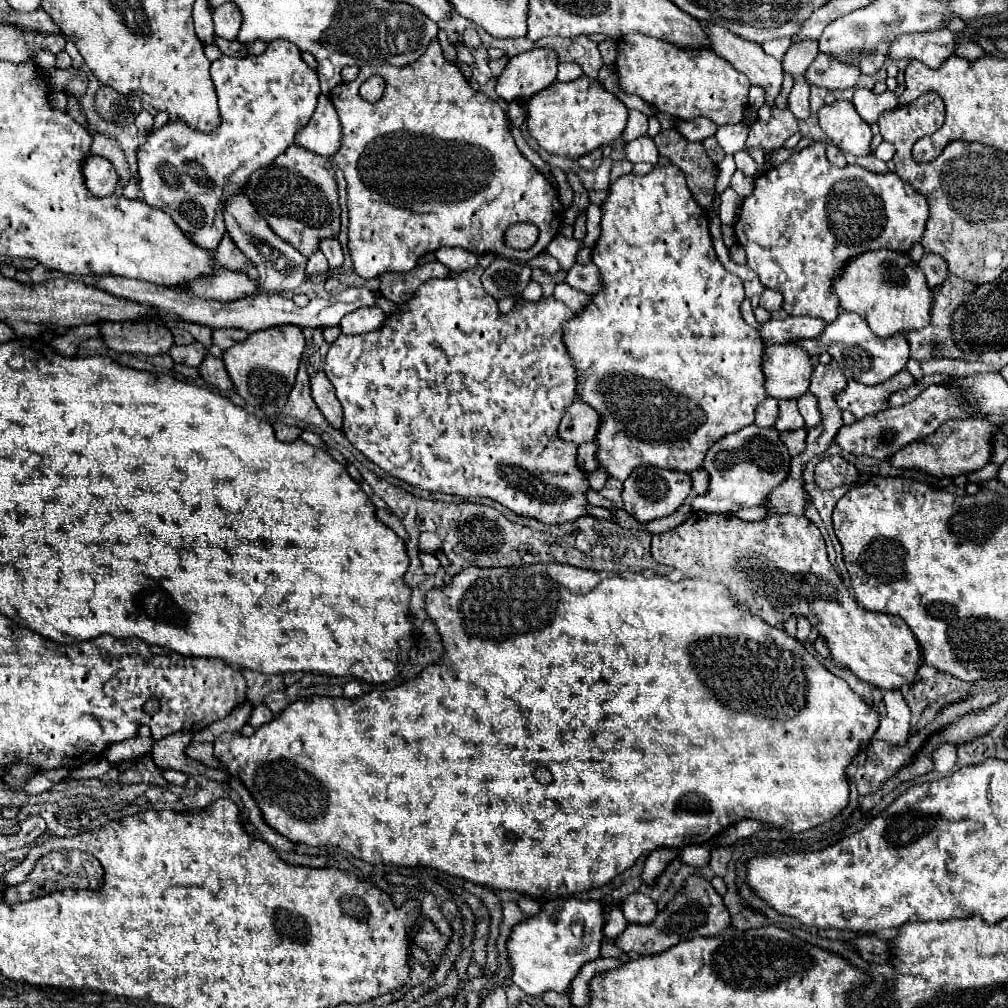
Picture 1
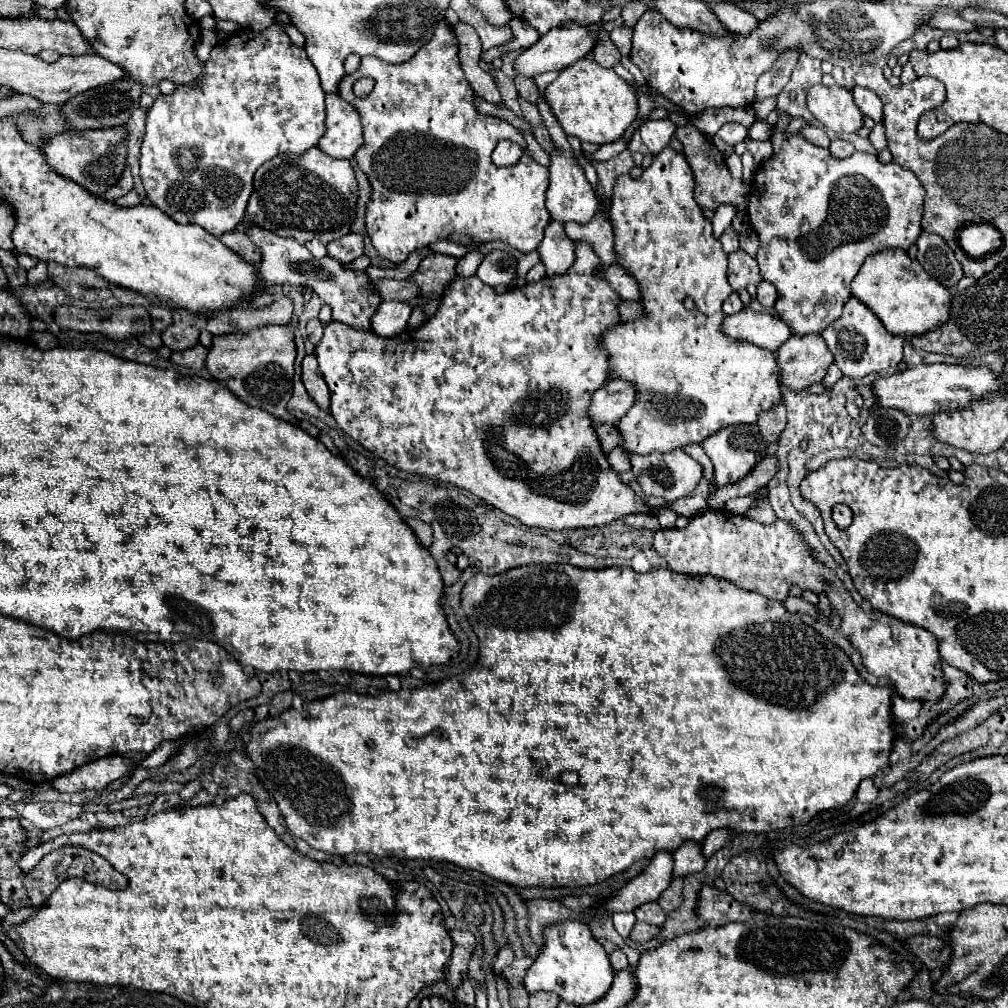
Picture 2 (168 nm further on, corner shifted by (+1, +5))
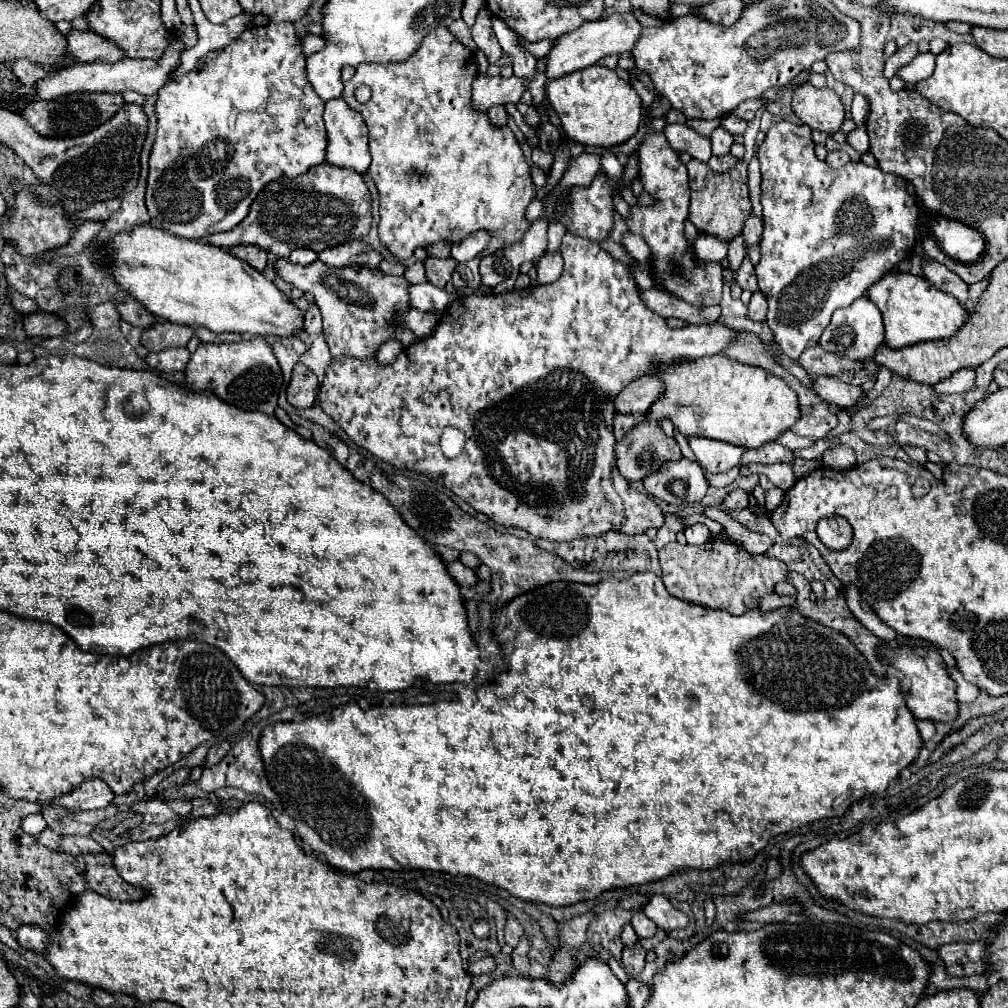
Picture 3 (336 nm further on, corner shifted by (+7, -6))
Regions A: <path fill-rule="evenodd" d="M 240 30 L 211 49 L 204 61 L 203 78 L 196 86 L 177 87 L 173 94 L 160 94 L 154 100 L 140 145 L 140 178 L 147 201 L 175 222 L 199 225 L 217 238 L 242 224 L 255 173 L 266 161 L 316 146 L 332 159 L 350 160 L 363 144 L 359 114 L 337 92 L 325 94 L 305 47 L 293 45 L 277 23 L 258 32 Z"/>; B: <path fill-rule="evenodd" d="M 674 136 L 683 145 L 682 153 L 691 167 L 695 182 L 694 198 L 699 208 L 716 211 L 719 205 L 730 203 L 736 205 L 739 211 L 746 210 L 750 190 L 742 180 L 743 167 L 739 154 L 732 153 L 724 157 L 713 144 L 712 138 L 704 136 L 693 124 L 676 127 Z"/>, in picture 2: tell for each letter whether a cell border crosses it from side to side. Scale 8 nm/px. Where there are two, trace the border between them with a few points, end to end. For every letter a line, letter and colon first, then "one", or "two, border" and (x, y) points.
A: two, border (326, 94), (323, 99), (325, 105), (324, 130), (316, 145)
B: two, border (726, 157), (724, 163), (728, 172), (735, 179), (741, 180)

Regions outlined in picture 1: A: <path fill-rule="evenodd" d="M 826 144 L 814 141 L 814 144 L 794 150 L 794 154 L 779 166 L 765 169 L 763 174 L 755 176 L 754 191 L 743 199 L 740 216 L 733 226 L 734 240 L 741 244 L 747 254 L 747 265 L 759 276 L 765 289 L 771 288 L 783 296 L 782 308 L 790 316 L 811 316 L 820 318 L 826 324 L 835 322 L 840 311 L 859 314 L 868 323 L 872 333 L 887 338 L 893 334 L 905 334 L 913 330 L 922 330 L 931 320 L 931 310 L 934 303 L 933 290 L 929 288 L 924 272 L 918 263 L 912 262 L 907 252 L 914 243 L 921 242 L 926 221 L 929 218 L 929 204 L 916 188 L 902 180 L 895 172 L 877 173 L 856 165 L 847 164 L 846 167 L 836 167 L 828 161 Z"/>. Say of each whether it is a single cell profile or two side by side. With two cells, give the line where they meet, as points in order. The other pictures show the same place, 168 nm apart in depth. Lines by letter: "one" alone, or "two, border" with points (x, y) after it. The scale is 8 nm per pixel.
A: two, border (906, 253), (880, 248), (864, 251), (853, 257), (832, 280), (832, 291), (841, 310)

